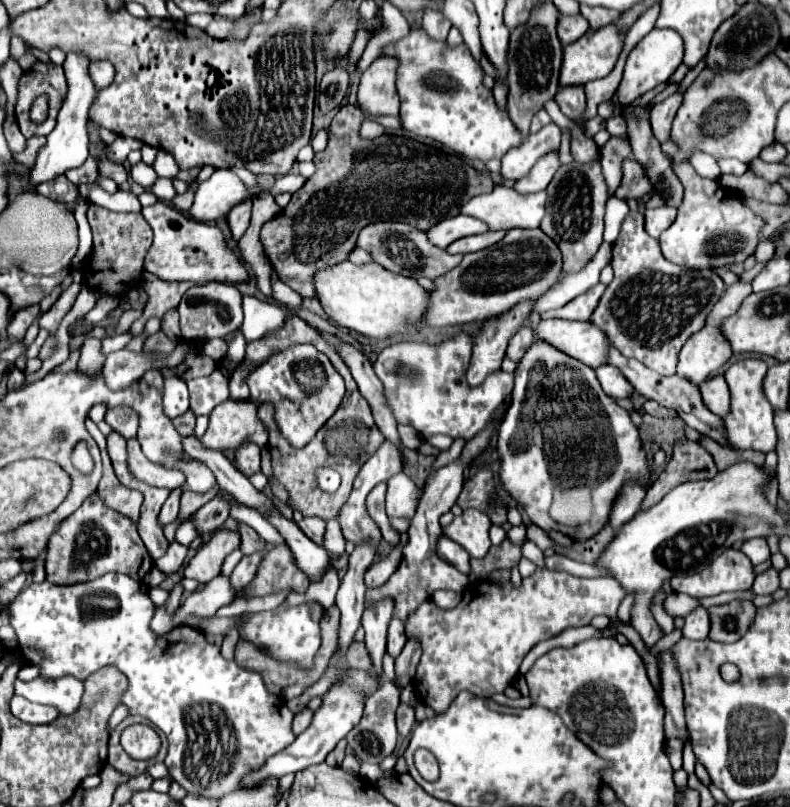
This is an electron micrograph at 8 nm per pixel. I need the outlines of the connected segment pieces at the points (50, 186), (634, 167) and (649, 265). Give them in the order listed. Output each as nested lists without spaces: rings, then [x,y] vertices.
[[[57,176],[49,182],[43,182],[37,186],[37,192],[47,196],[47,198],[55,198],[57,202],[67,202],[71,208],[75,206],[75,200],[79,196],[77,190],[71,190],[71,182],[65,176]]]
[[[627,160],[623,164],[623,180],[621,180],[621,186],[617,188],[615,196],[623,198],[623,200],[629,200],[629,198],[641,198],[649,192],[651,192],[651,184],[647,182],[647,176],[643,174],[643,168],[637,162]]]
[[[629,212],[623,220],[619,238],[613,244],[613,260],[611,268],[615,272],[613,282],[607,286],[603,298],[599,300],[599,306],[595,314],[591,316],[591,322],[595,322],[601,330],[605,330],[611,338],[611,344],[627,358],[635,358],[643,362],[647,368],[655,370],[661,376],[675,374],[675,362],[681,346],[705,326],[707,316],[711,314],[715,302],[725,292],[725,284],[713,270],[689,270],[683,266],[671,264],[659,248],[659,242],[651,238],[643,228],[643,214],[641,212]]]

